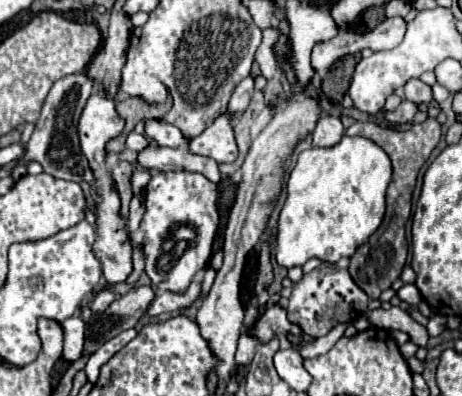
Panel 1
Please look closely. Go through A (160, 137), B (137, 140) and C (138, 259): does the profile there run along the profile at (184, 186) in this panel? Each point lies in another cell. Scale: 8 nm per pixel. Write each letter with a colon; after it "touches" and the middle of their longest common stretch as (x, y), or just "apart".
A: apart
B: apart
C: touches (143, 257)

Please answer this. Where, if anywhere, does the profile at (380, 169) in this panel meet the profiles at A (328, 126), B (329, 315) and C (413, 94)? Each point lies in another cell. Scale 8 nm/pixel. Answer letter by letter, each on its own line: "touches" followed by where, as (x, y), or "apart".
A: touches (329, 146)
B: touches (330, 262)
C: apart

